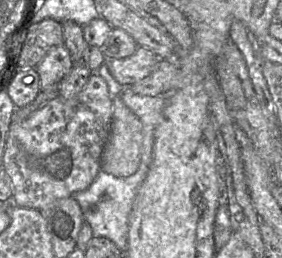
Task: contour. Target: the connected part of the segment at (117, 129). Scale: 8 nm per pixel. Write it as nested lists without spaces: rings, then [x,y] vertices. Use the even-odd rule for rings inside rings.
[[[120,96],[113,98],[113,120],[101,156],[101,169],[115,177],[128,177],[139,168],[143,125]]]

